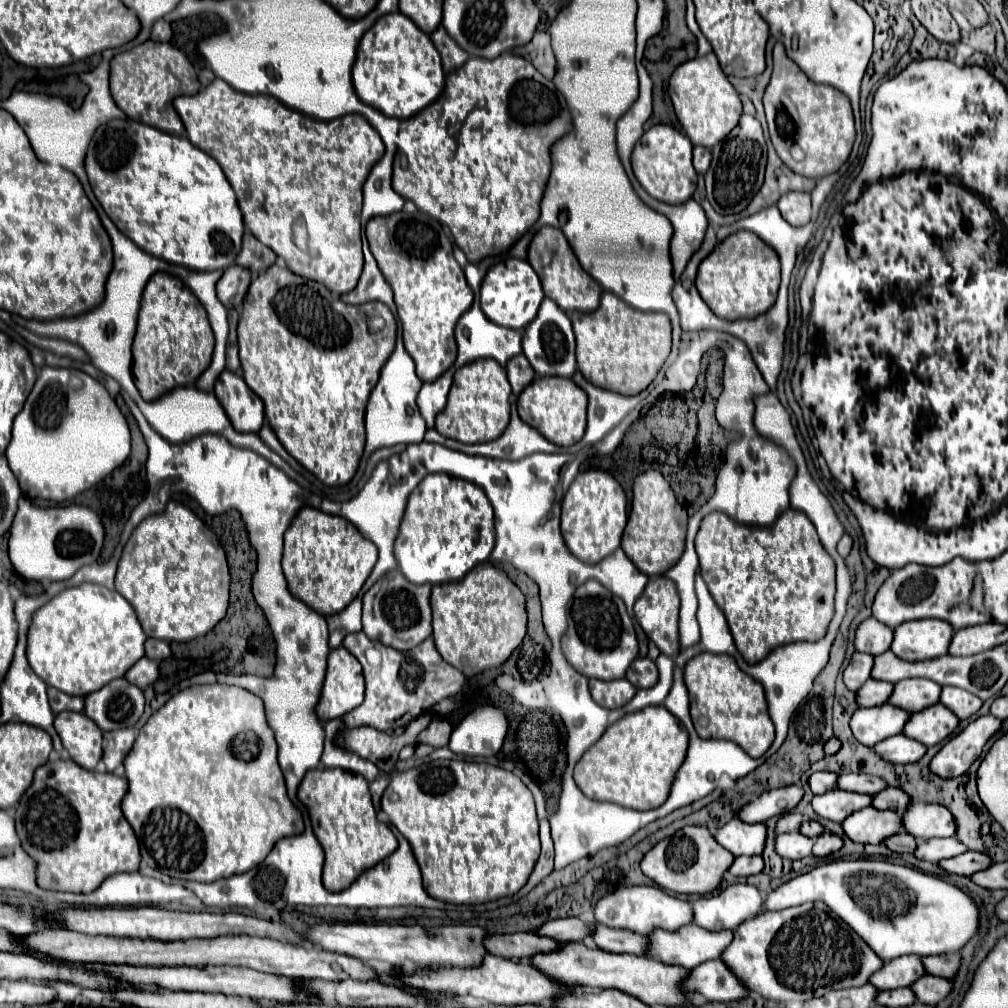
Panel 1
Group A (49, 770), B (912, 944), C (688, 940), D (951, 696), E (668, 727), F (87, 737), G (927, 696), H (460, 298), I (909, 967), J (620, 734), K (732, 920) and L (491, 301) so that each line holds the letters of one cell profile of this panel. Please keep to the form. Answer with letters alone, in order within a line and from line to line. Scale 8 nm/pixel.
A
B
C
D
E J
F
G
H
I
K
L

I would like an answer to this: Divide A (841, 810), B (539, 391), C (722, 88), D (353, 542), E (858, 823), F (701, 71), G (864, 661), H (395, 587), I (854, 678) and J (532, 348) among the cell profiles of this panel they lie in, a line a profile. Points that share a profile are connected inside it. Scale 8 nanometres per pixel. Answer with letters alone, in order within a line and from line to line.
A
B
C F
D
E
G I
H
J

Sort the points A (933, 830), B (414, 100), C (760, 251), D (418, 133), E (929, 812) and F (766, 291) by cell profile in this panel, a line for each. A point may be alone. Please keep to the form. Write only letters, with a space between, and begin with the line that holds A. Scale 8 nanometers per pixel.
A E
B
C F
D

